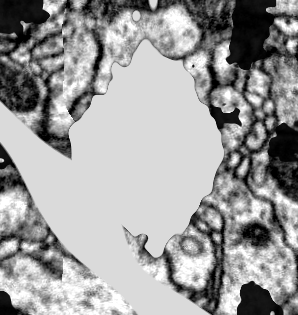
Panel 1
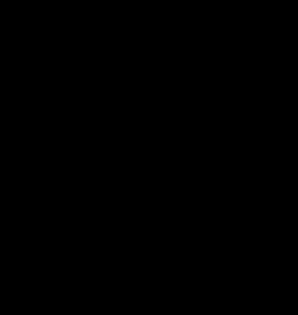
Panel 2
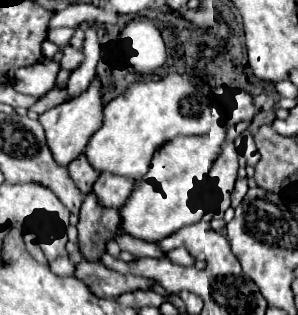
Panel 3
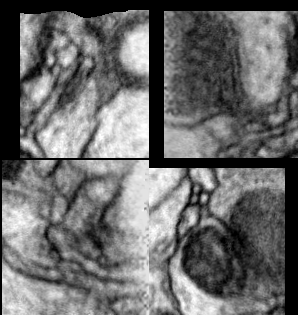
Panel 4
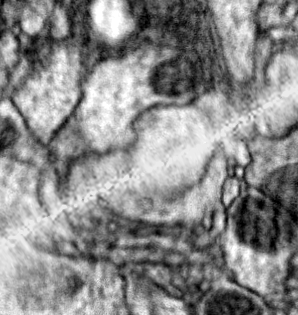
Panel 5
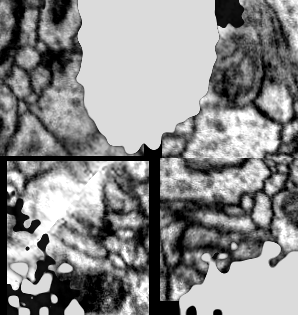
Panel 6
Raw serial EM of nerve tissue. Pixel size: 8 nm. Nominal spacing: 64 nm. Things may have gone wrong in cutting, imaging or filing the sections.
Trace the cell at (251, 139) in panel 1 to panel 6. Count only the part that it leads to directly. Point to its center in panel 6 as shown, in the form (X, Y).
(275, 184)

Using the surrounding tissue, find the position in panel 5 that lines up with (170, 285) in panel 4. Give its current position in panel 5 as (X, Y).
(223, 260)

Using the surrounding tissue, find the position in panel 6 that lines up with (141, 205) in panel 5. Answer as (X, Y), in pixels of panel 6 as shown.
(178, 186)

